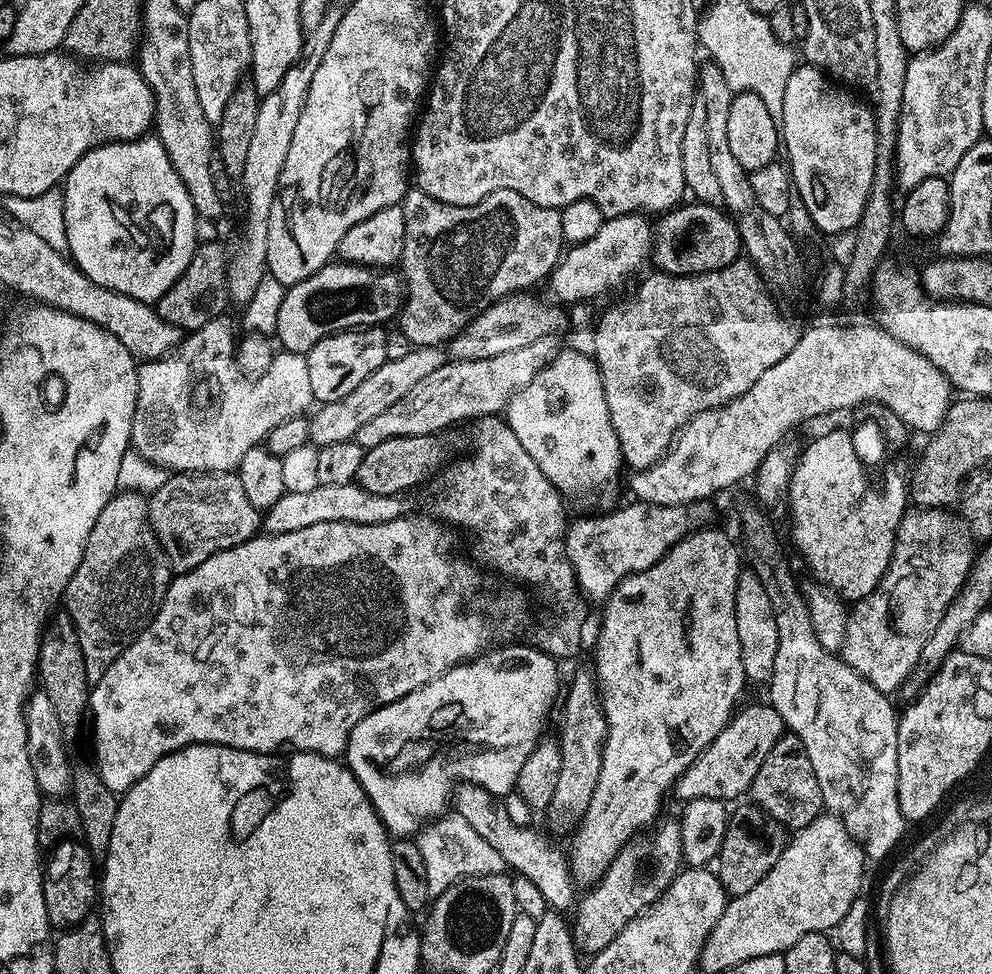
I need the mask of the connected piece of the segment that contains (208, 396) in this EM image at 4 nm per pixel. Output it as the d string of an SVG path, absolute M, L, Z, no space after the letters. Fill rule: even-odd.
M221 318L206 322L206 326L197 332L187 333L167 356L145 360L137 367L138 394L132 419L131 447L142 458L169 473L236 472L242 458L246 458L246 450L263 445L274 426L282 426L286 418L303 416L313 407L310 366L305 353L277 351L270 362L270 370L251 381L236 371L238 340L235 335L232 337L232 328L226 321Z

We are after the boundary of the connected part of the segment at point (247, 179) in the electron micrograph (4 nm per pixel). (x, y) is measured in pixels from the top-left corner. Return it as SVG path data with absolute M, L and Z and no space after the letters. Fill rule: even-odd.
M329 3L326 14L322 14L322 22L318 22L314 30L306 33L302 50L294 66L286 70L286 78L282 78L278 90L263 93L258 106L258 119L248 147L246 167L238 182L239 187L244 187L244 221L240 224L241 236L227 253L228 298L233 305L245 306L250 303L257 293L259 282L265 276L268 266L268 223L278 190L278 178L282 174L286 154L290 150L290 142L294 142L294 126L298 126L298 118L306 106L308 87L310 82L314 82L314 74L318 71L322 58L326 58L326 50L330 50L330 38L334 38L334 30L338 30L338 22L342 22L344 10L343 3Z

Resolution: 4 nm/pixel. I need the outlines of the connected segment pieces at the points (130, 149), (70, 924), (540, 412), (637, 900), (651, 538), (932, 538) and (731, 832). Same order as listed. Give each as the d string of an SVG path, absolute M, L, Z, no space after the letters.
M145 134L139 140L114 140L111 144L100 144L96 148L91 148L85 156L78 158L78 162L64 177L62 195L64 198L66 242L68 243L67 255L72 263L86 274L86 278L98 282L98 286L106 286L118 294L126 294L135 300L155 302L162 298L162 294L166 294L166 290L170 290L170 286L174 286L174 282L178 282L182 270L186 270L186 266L190 266L190 258L196 253L198 243L198 237L196 237L198 217L190 202L190 194L186 194L186 186L182 186L182 178L178 178L162 142L155 135Z
M69 838L63 840L55 848L51 849L49 858L43 865L42 871L44 874L44 901L46 902L46 914L48 915L48 923L53 929L67 930L75 928L81 924L87 916L93 915L94 905L98 900L98 868L94 863L94 857L89 852L88 847L79 839Z
M557 351L556 357L510 398L502 413L526 454L538 462L538 470L542 470L566 498L610 491L620 476L620 468L625 467L607 406L602 374L595 359L585 352Z
M661 819L654 830L644 830L627 840L620 853L608 864L608 868L595 884L589 896L581 895L575 905L576 921L571 921L573 941L581 953L601 952L636 916L641 916L674 882L682 870L682 834L675 819Z
M631 502L609 516L573 519L568 525L564 545L568 561L576 572L579 591L589 601L603 602L628 576L646 570L660 561L674 545L697 527L693 509L688 506L658 506Z
M917 507L905 511L896 531L896 548L892 551L892 560L888 563L880 585L865 600L855 601L854 607L848 613L842 659L882 693L893 694L903 684L909 683L926 642L934 634L934 630L938 630L938 622L942 622L946 610L968 581L974 559L973 537L959 519L944 520L944 515L940 510Z
M740 806L729 815L726 837L716 859L716 873L725 895L741 896L752 890L781 857L788 836L783 825L761 812L759 807Z

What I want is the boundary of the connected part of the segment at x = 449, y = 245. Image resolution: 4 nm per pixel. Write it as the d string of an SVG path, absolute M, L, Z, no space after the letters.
M412 186L409 187L407 194L403 198L402 207L404 209L404 249L400 255L398 264L399 267L404 267L402 279L406 285L406 295L398 313L398 326L402 330L402 334L406 334L406 338L413 346L435 348L443 345L443 340L444 343L451 341L452 337L457 332L461 332L476 315L487 310L497 300L523 290L531 289L531 284L538 283L543 276L545 279L551 273L552 269L559 264L560 257L566 248L561 209L538 206L534 202L530 202L530 198L522 198L522 194L518 194L514 190L498 190L494 194L482 198L482 202L478 202L477 204L454 206L446 202L438 202L434 198L430 198L430 194L426 194L422 189Z

